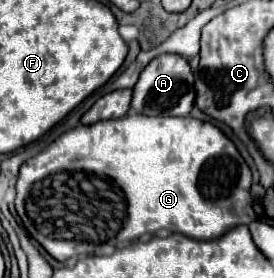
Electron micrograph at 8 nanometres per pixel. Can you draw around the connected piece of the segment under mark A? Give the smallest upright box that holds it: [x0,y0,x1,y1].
[132,53,194,117]

